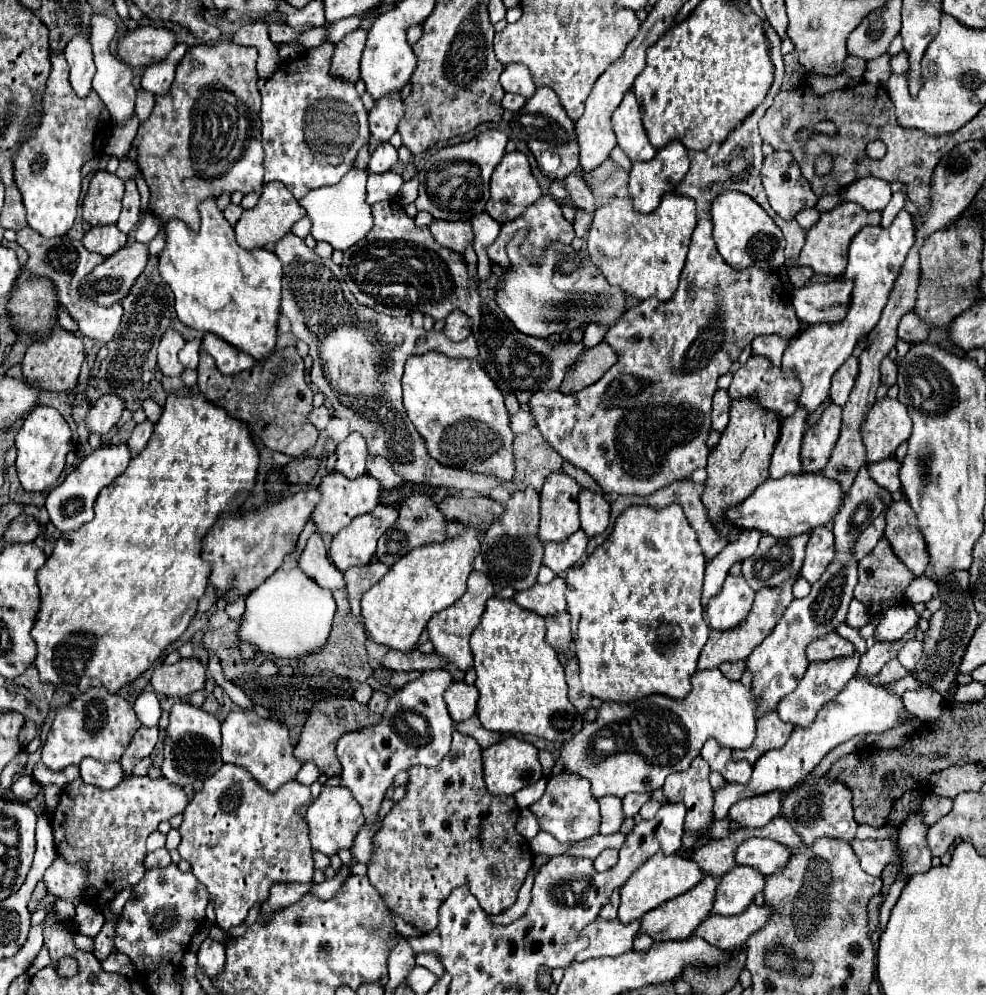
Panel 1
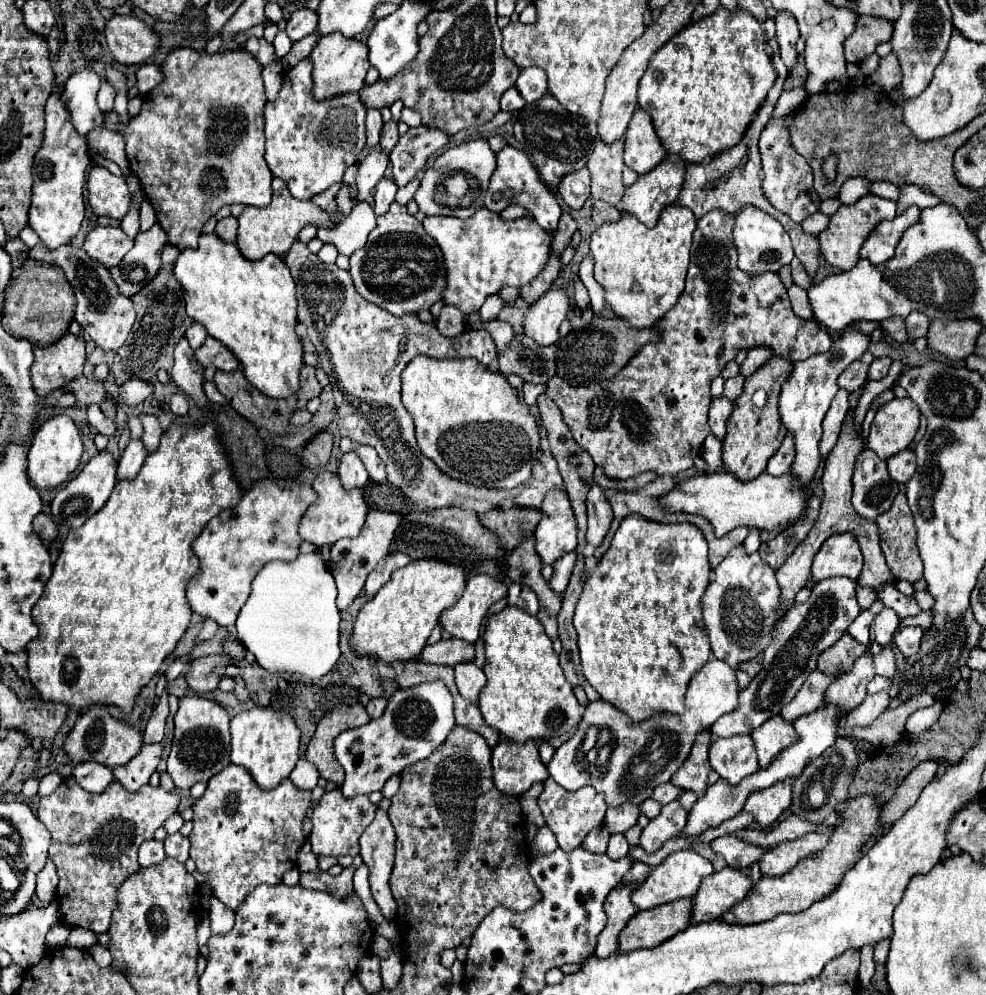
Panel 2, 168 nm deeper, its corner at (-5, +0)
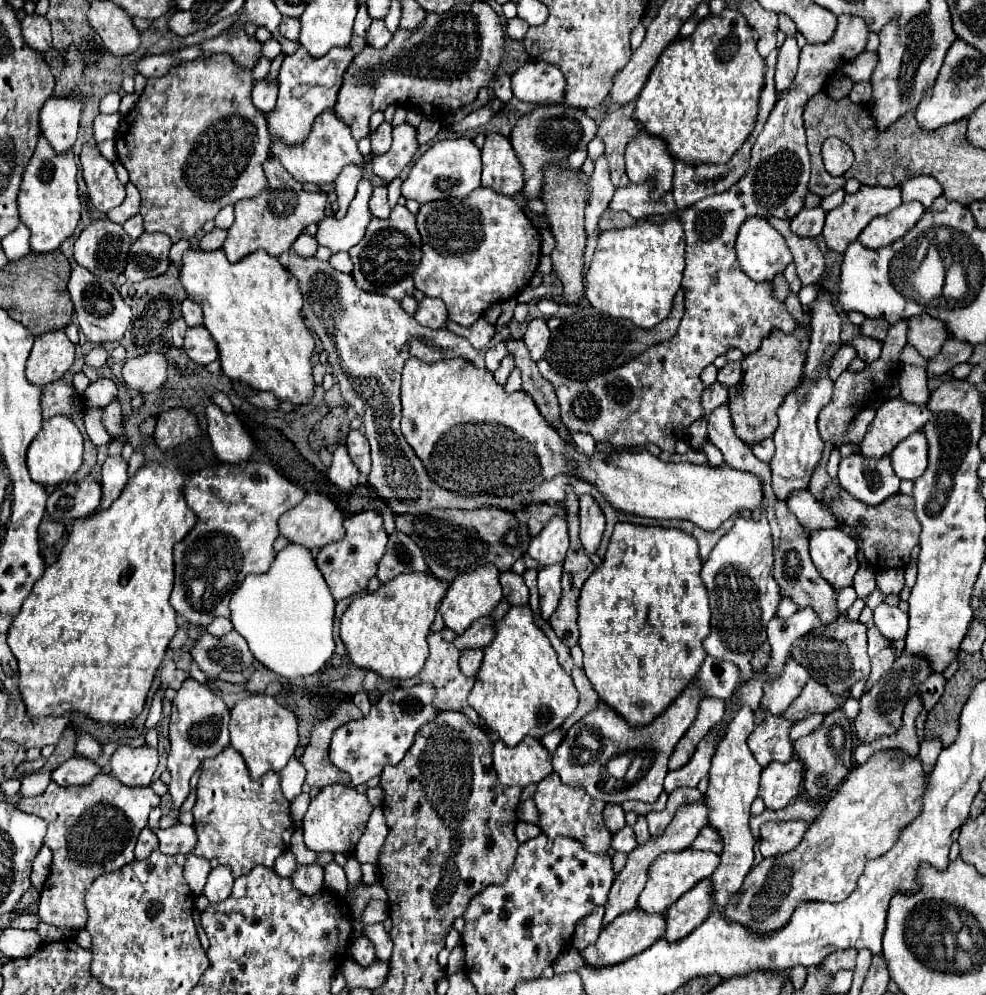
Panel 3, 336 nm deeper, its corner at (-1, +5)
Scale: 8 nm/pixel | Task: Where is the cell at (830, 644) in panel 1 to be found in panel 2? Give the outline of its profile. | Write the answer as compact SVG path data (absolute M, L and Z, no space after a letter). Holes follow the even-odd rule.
M845 633L835 645L831 645L829 649L825 649L819 655L817 669L823 671L825 675L839 675L841 677L843 673L849 673L855 659L863 657L867 651L869 651L867 645L861 645L849 633Z

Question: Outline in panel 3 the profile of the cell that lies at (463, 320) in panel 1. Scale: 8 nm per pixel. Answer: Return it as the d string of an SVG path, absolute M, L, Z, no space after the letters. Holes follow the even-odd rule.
M425 298L423 302L419 302L415 320L419 320L419 324L429 328L445 328L449 316L445 304L439 298Z

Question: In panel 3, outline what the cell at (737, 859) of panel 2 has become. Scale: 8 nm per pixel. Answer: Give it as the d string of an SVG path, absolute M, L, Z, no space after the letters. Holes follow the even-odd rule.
M709 826L709 828L703 828L703 832L699 832L699 836L695 838L695 842L693 842L691 848L711 850L711 852L719 854L719 852L723 850L723 842L719 840L719 832L715 832L715 830Z

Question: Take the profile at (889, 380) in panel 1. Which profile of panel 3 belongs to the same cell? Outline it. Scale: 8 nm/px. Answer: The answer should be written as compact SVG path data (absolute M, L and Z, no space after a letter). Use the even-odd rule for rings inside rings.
M863 336L863 338L853 340L851 344L855 346L857 354L861 356L861 360L863 360L865 364L871 364L871 362L875 362L875 360L881 356L881 342L875 340L875 338Z

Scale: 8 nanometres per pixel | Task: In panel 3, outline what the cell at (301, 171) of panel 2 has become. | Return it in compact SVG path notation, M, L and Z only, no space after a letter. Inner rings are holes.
M335 110L323 112L323 116L319 116L319 120L315 120L315 124L311 128L311 136L303 144L297 144L297 148L287 148L287 144L279 144L279 140L271 140L269 156L279 160L283 164L283 168L291 176L295 176L295 180L313 182L319 186L333 184L335 176L339 176L343 166L347 166L347 164L365 164L363 156L357 148L357 140L351 136L351 130L347 128L347 124L343 124L339 120L339 116L335 116Z

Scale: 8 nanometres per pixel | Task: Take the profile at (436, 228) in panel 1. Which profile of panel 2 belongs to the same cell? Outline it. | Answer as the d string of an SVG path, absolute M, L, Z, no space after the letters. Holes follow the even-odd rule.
M485 207L477 209L475 215L469 219L457 219L457 217L447 217L447 215L433 215L423 219L425 231L437 241L443 261L445 261L445 289L443 289L443 301L447 305L455 305L461 309L461 313L475 313L483 305L483 301L489 295L499 295L499 291L509 285L509 287L523 287L531 279L539 275L539 271L545 267L551 251L551 241L553 235L547 233L545 229L539 229L535 219L515 219L515 221L501 221L499 213L493 213Z

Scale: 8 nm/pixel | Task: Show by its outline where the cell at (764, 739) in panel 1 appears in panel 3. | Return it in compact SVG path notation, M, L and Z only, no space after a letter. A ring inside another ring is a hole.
M765 708L755 712L755 730L751 732L747 744L761 768L775 760L789 762L793 758L793 742L789 738L793 724L793 720L765 712Z

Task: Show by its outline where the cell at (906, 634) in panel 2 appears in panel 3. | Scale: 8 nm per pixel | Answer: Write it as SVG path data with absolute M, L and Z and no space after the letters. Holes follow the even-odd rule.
M879 604L873 610L873 620L875 620L875 626L879 628L879 632L887 640L891 640L891 642L905 640L907 628L909 628L907 612L901 612L899 608L891 608L887 604Z

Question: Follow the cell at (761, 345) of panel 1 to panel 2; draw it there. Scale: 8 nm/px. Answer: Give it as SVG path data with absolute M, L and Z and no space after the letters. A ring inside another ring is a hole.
M751 349L747 353L747 359L739 365L739 375L743 375L743 377L753 375L767 359L771 359L771 355L773 353L769 349Z

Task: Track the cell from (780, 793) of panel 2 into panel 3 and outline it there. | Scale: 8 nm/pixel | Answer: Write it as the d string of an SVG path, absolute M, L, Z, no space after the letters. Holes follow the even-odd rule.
M797 758L781 764L771 762L761 772L761 788L759 798L763 798L767 810L785 808L793 798L797 798L801 788L803 768Z

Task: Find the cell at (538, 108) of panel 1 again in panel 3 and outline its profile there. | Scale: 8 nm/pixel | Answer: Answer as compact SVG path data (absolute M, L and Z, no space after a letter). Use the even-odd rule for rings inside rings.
M541 104L529 114L521 116L511 130L511 144L523 164L525 170L525 192L529 196L537 196L543 186L543 172L547 164L563 162L577 148L585 148L597 132L597 122L585 112L577 108L569 108L565 104Z

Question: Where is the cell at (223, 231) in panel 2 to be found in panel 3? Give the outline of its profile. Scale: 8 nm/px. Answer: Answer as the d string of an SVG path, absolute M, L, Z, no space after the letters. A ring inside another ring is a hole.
M213 228L211 232L207 232L197 242L197 248L201 248L201 250L219 250L223 246L225 238L227 238L227 230L225 228Z

